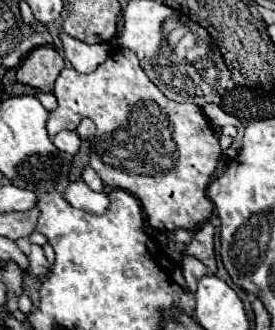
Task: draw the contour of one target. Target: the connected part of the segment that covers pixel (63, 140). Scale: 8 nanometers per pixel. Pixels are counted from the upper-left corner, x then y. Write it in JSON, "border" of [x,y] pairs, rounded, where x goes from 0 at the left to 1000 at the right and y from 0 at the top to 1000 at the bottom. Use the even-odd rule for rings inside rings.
{"border":[[[218,397],[204,415],[189,415],[189,433],[218,458],[255,464],[255,470],[284,464],[284,452],[291,452],[291,415],[276,409],[276,397]]]}

